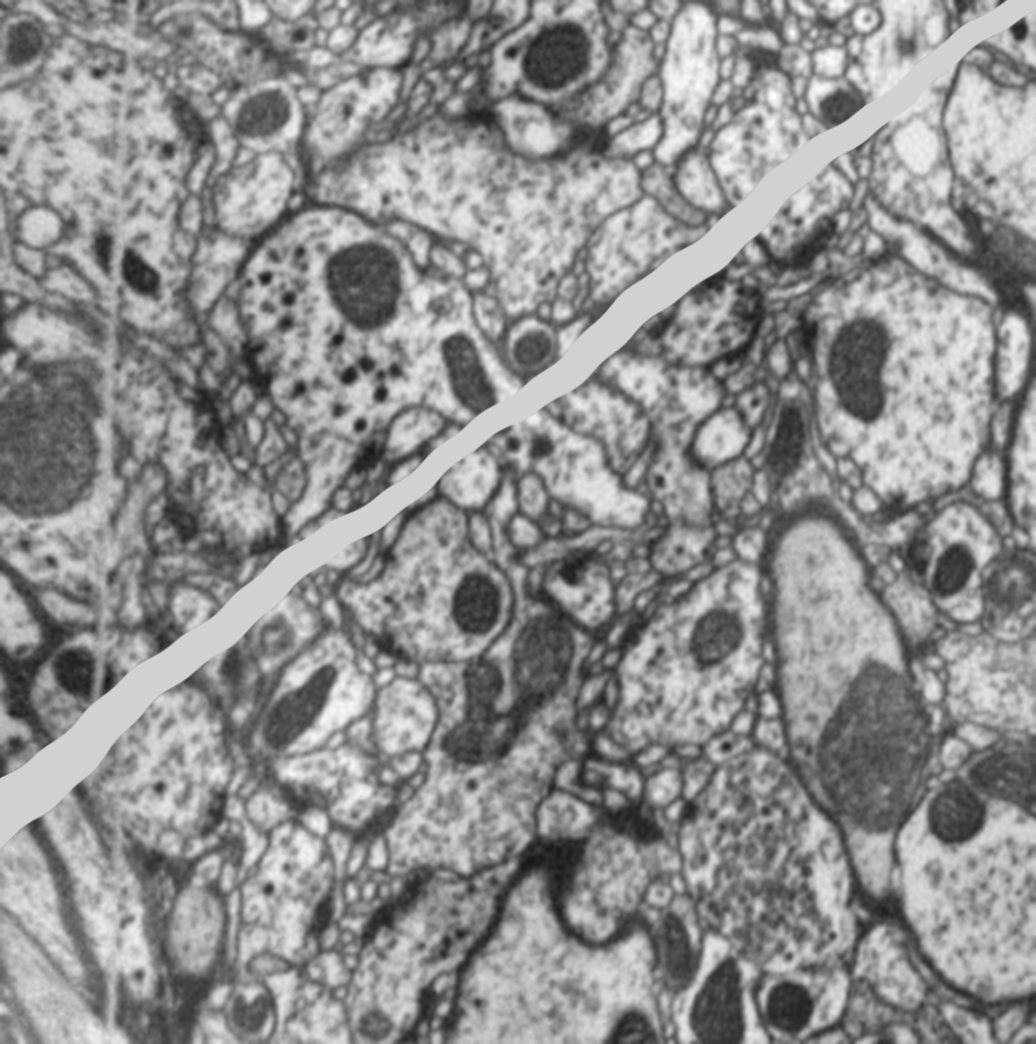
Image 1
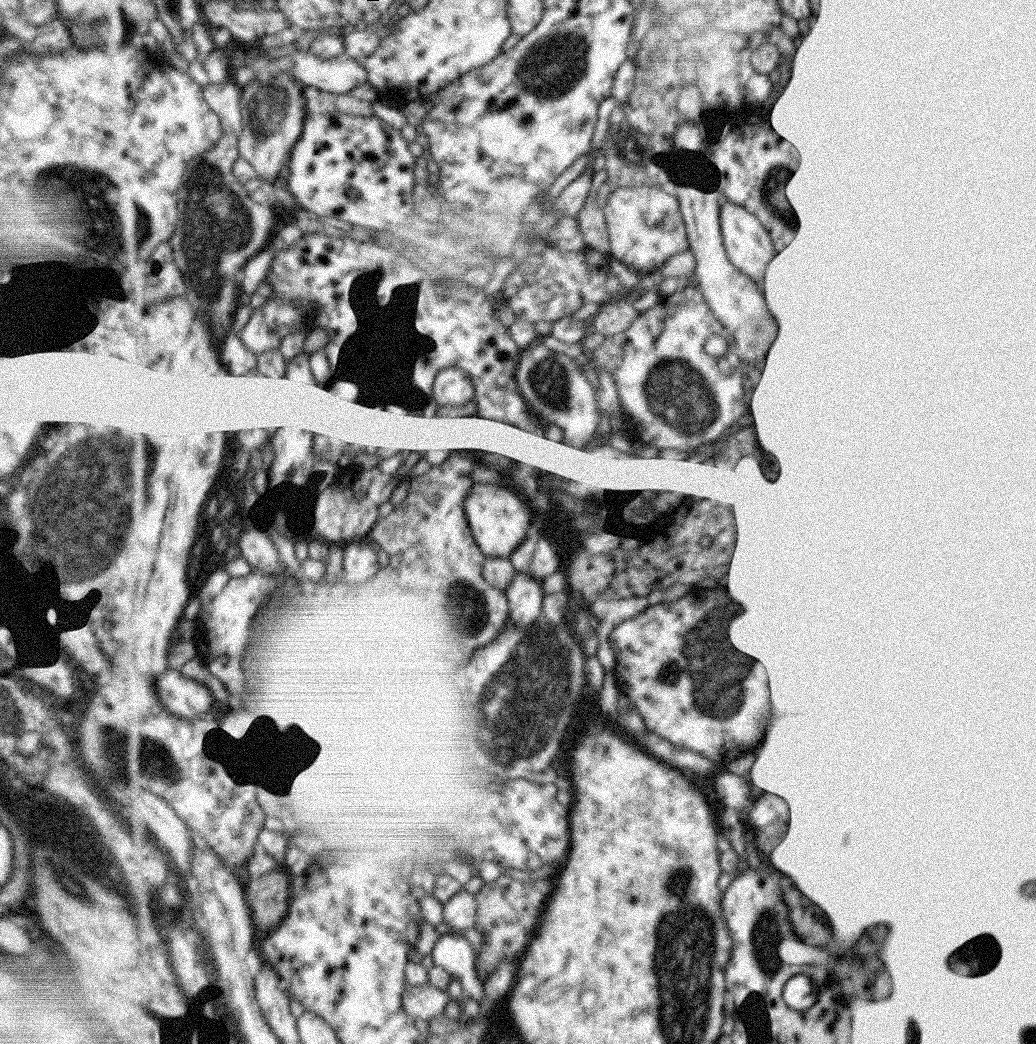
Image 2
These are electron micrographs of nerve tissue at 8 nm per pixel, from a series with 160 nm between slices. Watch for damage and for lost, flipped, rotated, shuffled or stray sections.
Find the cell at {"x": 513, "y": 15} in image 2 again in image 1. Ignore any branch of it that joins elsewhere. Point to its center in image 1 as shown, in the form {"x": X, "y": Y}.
{"x": 510, "y": 6}

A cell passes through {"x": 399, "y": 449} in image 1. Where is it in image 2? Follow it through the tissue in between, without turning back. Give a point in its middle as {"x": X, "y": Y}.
{"x": 454, "y": 387}

